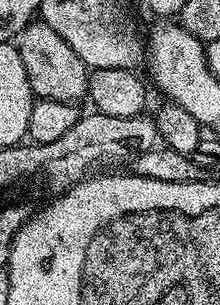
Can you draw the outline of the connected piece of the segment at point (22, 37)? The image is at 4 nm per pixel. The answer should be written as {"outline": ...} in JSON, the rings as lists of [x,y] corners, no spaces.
{"outline":[[[35,19],[30,25],[26,25],[19,32],[17,48],[21,55],[21,63],[25,63],[29,87],[36,98],[79,103],[87,97],[89,68],[78,58],[73,48],[69,47],[69,44],[65,43],[44,21]]]}

